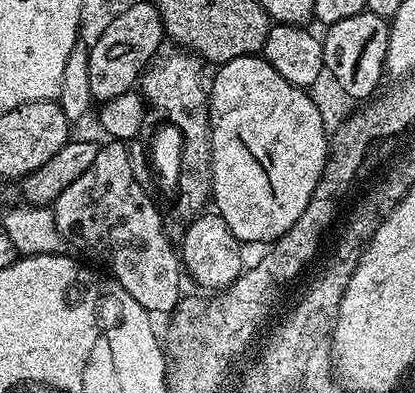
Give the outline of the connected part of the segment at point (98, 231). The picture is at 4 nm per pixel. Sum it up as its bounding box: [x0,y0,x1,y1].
[54,140,184,315]

